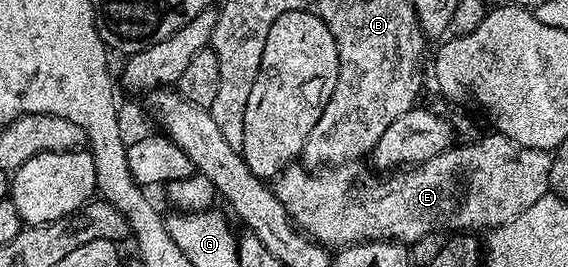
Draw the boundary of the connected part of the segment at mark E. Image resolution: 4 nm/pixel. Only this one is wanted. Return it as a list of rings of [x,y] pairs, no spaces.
[[[490,134],[484,140],[479,140],[476,144],[467,144],[471,142],[463,142],[463,145],[452,146],[446,152],[437,154],[433,158],[429,158],[420,164],[404,166],[398,170],[392,171],[384,180],[378,180],[375,176],[367,176],[363,180],[363,168],[359,162],[350,164],[336,164],[334,166],[324,166],[318,170],[308,170],[302,163],[292,162],[274,177],[273,191],[275,197],[281,202],[281,206],[285,206],[285,210],[290,214],[291,221],[295,223],[295,227],[300,232],[306,232],[311,239],[322,244],[328,250],[338,250],[347,247],[349,244],[366,244],[369,240],[393,240],[404,246],[409,246],[417,238],[425,238],[425,234],[433,234],[434,232],[442,232],[444,234],[459,234],[464,230],[475,230],[471,228],[484,228],[490,230],[496,228],[498,224],[509,222],[513,218],[517,218],[517,214],[521,214],[525,210],[529,210],[529,206],[533,206],[533,202],[537,202],[537,198],[548,195],[551,183],[549,182],[549,170],[551,169],[552,153],[541,148],[530,148],[529,146],[521,146],[517,142],[513,142],[509,138],[498,134]]]

